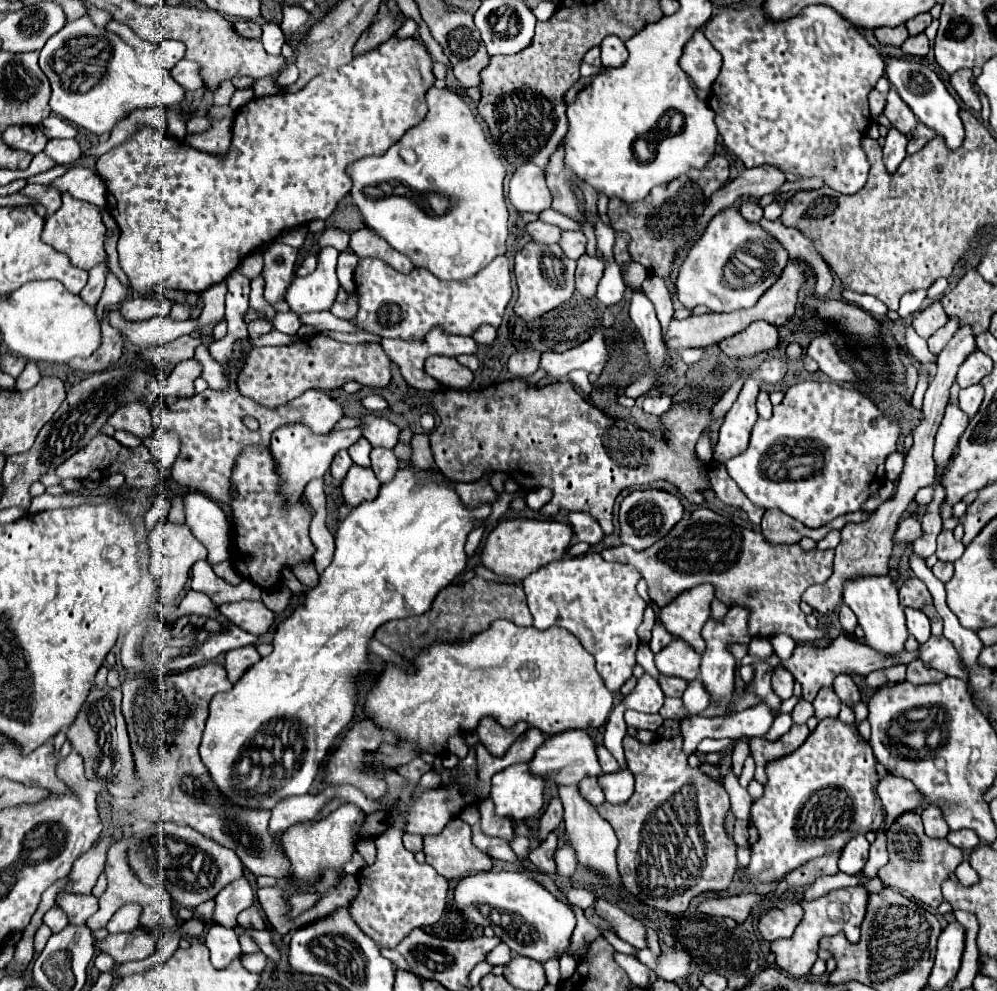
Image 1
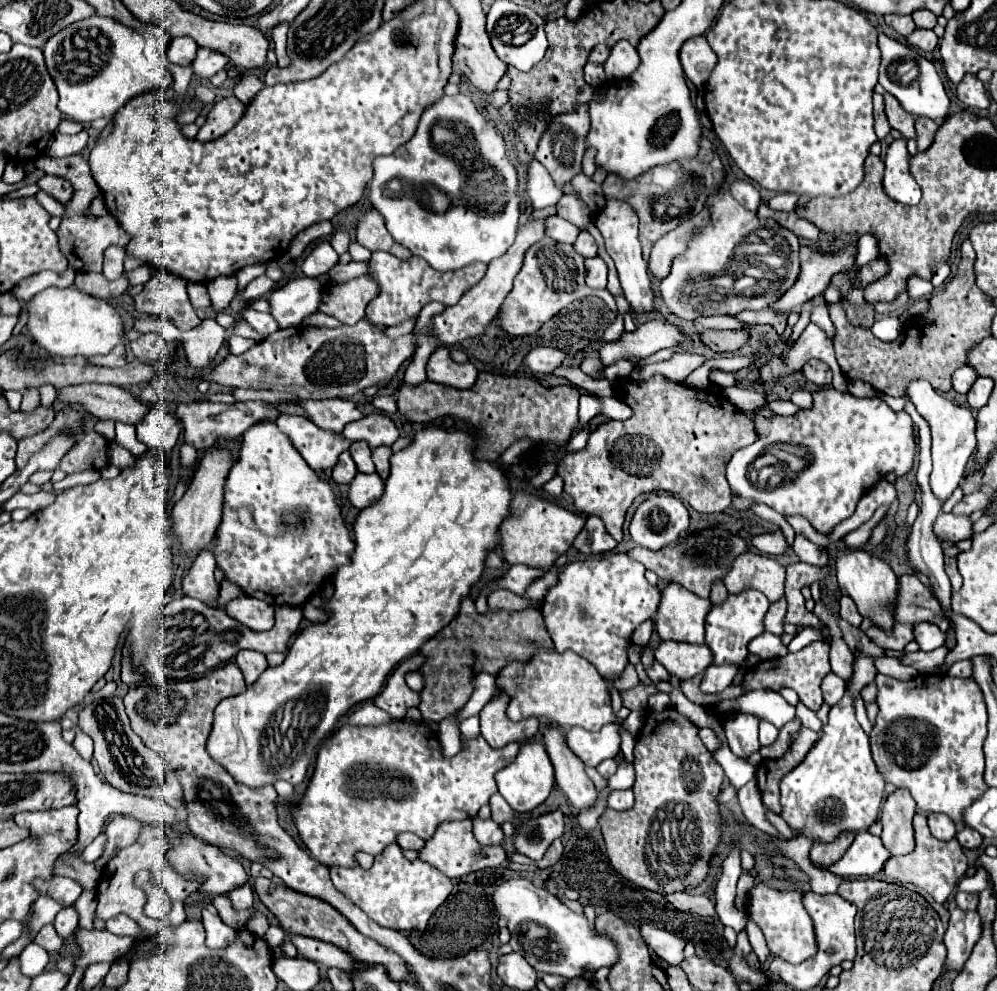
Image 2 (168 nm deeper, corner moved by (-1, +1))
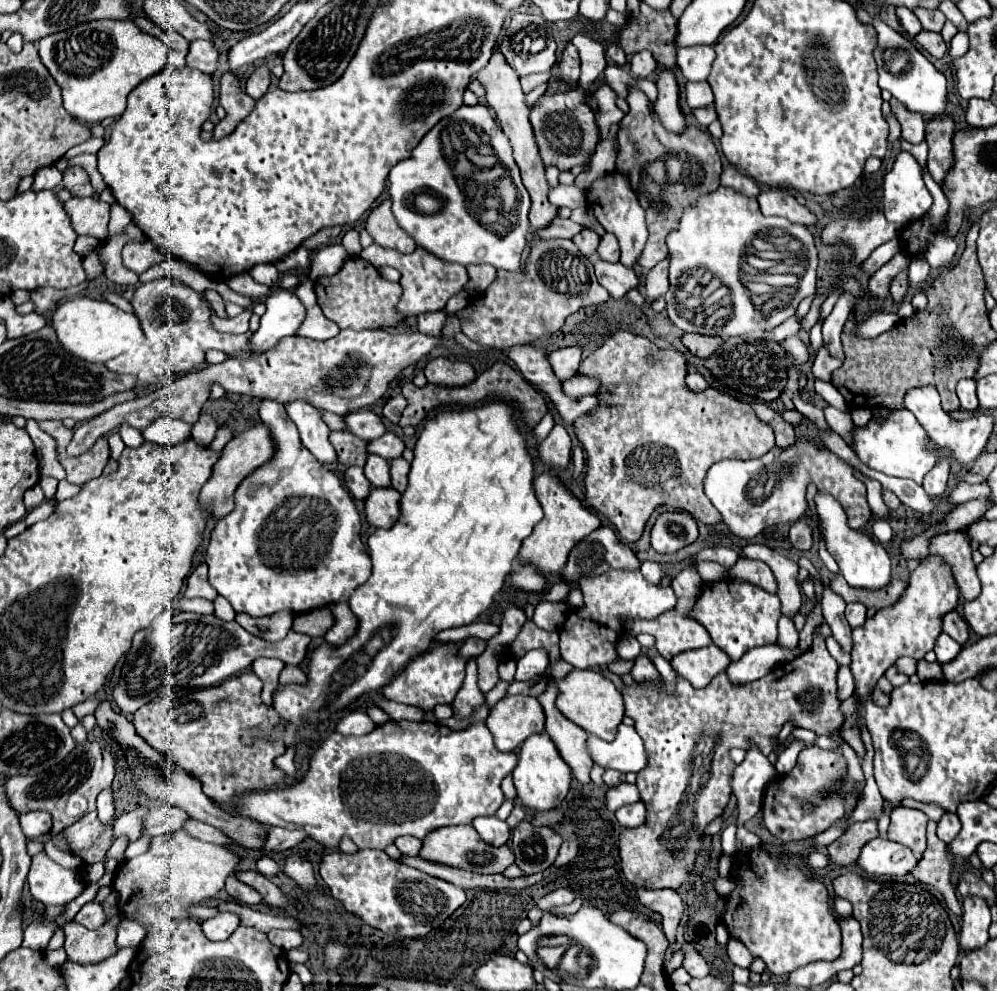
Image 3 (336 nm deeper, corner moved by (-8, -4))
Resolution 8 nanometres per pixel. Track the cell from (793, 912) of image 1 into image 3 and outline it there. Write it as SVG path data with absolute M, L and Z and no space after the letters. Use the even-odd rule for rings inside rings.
M756 847L750 851L738 851L734 859L734 881L736 889L724 897L724 909L720 913L720 923L726 927L732 939L746 945L748 951L758 955L770 973L786 975L794 969L808 965L812 961L834 961L840 955L840 925L836 913L830 907L828 889L822 881L816 881L800 871L790 859L778 859L768 849Z

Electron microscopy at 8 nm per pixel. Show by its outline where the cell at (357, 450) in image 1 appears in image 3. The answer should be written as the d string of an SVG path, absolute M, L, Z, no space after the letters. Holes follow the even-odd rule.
M368 455L368 463L364 467L366 479L374 487L388 487L390 485L390 463L378 455Z

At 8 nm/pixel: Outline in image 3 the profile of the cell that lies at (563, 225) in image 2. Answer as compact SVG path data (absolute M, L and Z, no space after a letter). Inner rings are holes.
M586 229L586 231L582 231L578 237L574 237L572 241L578 245L578 249L582 251L584 257L592 257L592 255L596 253L596 249L598 249L600 235L594 233L594 231L590 231L590 229Z

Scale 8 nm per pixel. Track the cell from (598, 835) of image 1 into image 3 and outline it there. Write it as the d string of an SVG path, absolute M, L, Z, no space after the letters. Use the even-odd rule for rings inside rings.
M548 685L546 691L542 695L538 695L538 701L542 703L544 713L546 713L546 733L556 743L562 759L570 765L574 777L582 785L588 785L590 783L590 767L594 763L586 749L588 733L582 727L574 725L570 719L566 719L558 711L558 707L554 705L556 697L558 697L556 685Z

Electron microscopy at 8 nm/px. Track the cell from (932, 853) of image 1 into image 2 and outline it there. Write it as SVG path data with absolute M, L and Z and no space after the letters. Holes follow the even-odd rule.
M919 812L915 814L913 830L915 830L915 850L907 856L893 856L891 860L887 860L887 866L883 866L883 876L889 882L899 884L899 886L913 886L913 888L925 890L935 898L935 902L943 904L949 898L949 894L955 890L957 880L967 870L967 858L963 854L963 848L959 846L955 838L949 842L941 842L933 838L927 828L925 814L919 814Z

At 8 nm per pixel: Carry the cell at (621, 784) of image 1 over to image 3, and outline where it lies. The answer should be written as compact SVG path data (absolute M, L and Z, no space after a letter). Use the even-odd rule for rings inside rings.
M638 801L638 803L634 803L634 805L626 805L626 807L618 809L618 811L616 811L616 819L620 821L622 827L628 827L628 829L642 825L642 823L646 821L644 803Z

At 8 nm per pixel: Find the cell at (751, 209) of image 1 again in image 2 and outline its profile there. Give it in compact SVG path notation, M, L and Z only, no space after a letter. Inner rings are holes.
M741 180L733 182L729 188L731 188L733 198L735 198L741 206L745 206L745 208L751 210L751 212L757 212L759 204L761 204L761 196L759 196L759 190L757 190L757 188L753 188L749 182L741 182Z

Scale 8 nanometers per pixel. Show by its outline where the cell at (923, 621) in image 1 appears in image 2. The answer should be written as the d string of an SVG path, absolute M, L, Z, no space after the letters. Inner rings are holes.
M913 624L913 636L921 650L935 650L945 644L945 634L935 624Z

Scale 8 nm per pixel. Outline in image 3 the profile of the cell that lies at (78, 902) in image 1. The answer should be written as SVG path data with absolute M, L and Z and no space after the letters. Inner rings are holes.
M38 853L32 857L28 887L34 899L42 901L44 905L64 905L84 891L80 875L54 863L46 853Z

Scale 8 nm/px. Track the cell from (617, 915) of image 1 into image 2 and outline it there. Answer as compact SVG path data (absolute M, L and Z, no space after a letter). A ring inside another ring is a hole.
M639 924L639 932L641 932L645 944L651 950L655 950L655 954L661 956L661 960L665 960L669 964L681 964L683 948L685 948L685 940L681 936L671 934L667 930L653 928L651 924Z

